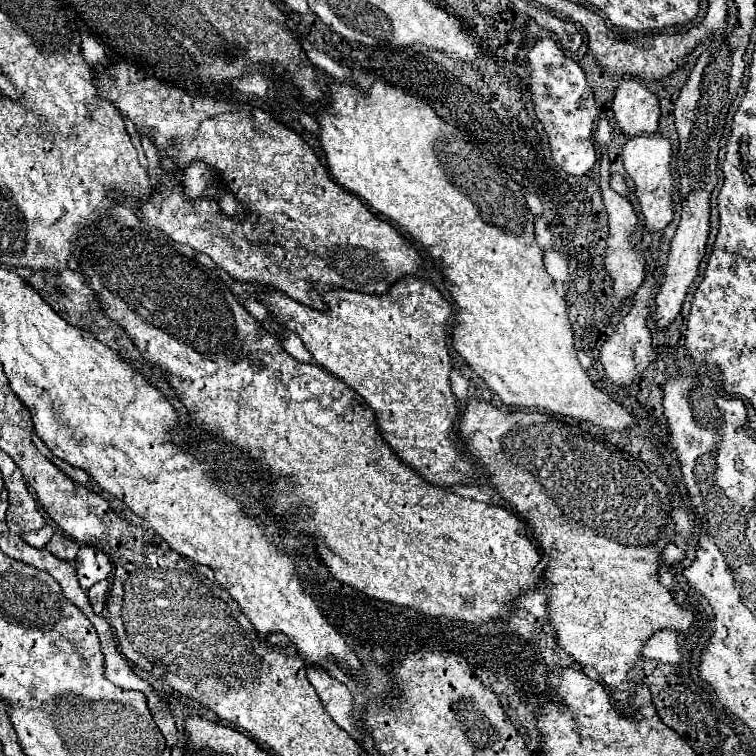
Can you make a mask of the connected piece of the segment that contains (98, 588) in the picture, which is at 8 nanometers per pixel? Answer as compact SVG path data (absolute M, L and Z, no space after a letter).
M105 579L105 581L97 583L97 585L93 585L93 587L87 591L89 603L91 603L91 607L93 607L93 611L95 611L97 615L107 615L107 611L105 611L107 591L109 591L109 579Z

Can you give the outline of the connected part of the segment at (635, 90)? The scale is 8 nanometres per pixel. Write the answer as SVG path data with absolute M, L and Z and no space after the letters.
M631 77L619 81L613 99L613 113L623 135L627 137L653 135L659 131L661 113L657 97Z

